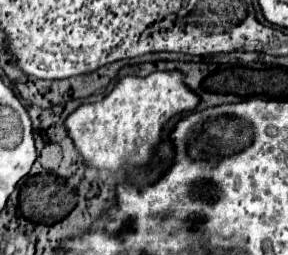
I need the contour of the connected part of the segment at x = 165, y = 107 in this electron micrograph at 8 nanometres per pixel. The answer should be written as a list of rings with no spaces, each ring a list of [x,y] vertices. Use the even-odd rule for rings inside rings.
[[[154,71],[146,77],[126,75],[118,79],[112,93],[108,93],[102,101],[78,105],[70,113],[72,119],[66,117],[64,125],[86,167],[96,169],[118,165],[132,171],[136,167],[146,167],[150,157],[154,157],[162,125],[180,113],[194,111],[198,105],[200,97],[186,85],[180,71]],[[134,143],[136,153],[132,153]]]

